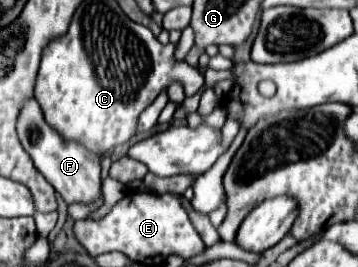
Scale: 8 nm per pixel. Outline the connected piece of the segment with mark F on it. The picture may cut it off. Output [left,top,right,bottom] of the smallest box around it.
[17,99,101,205]

